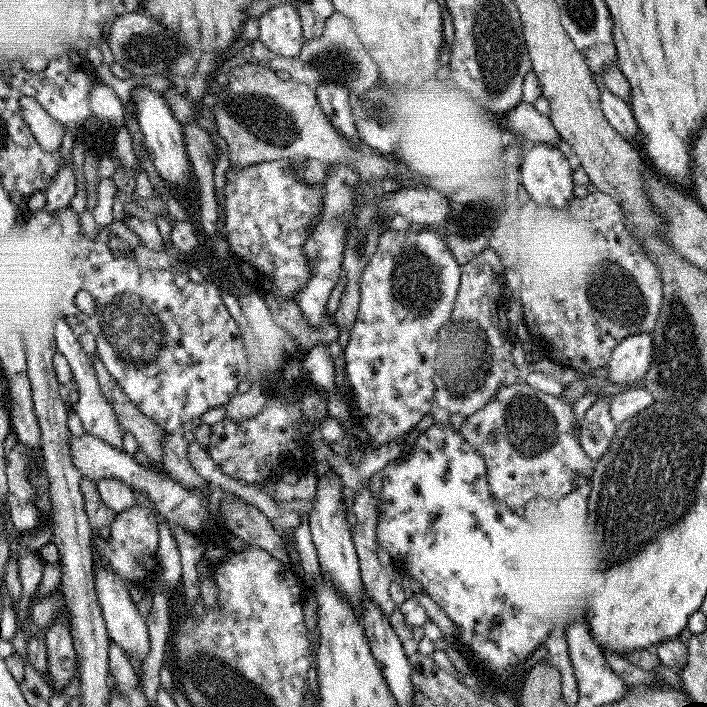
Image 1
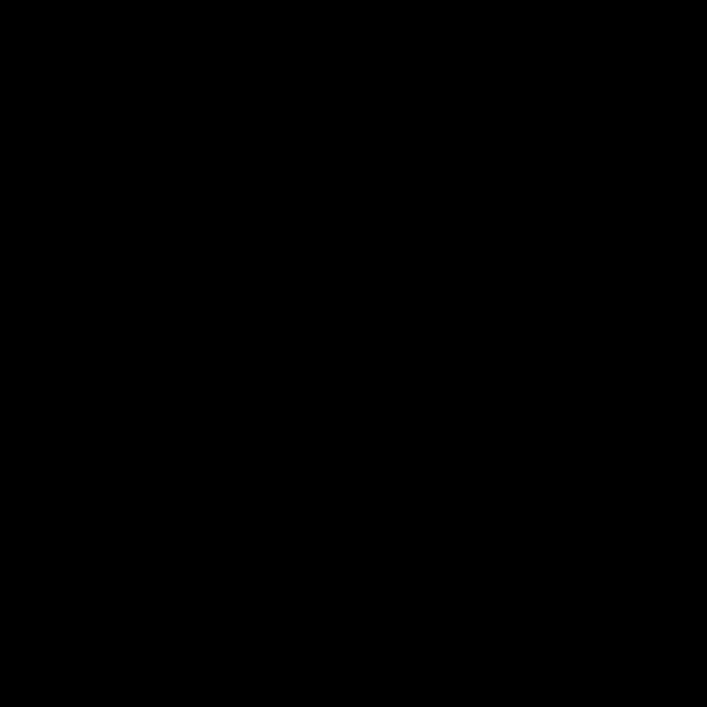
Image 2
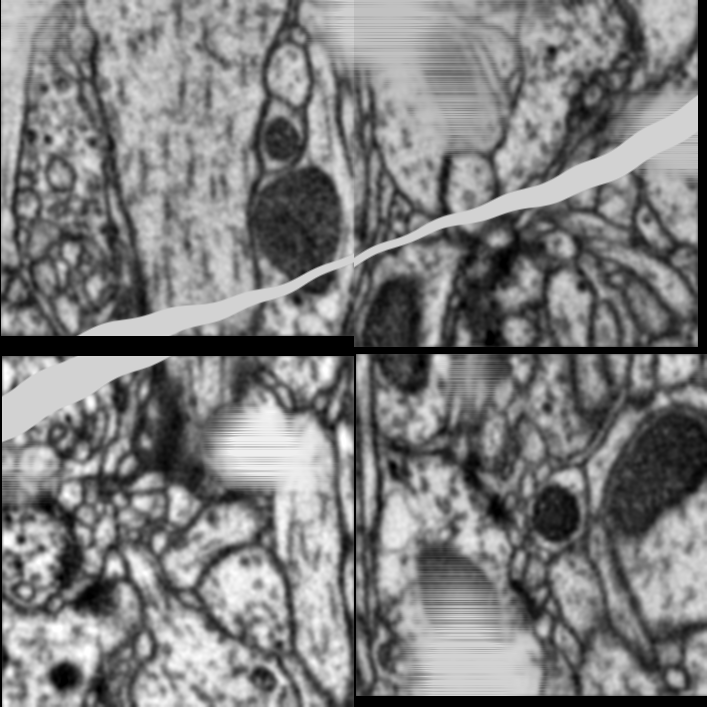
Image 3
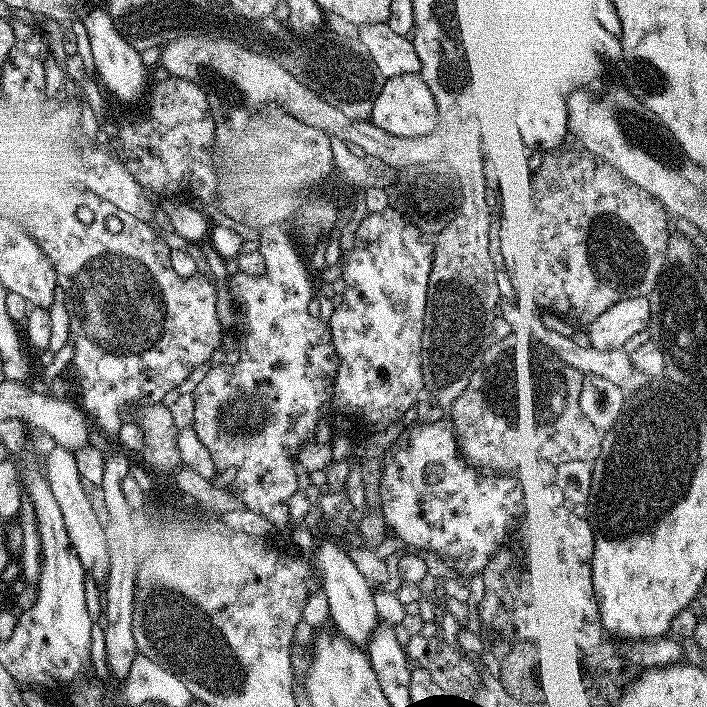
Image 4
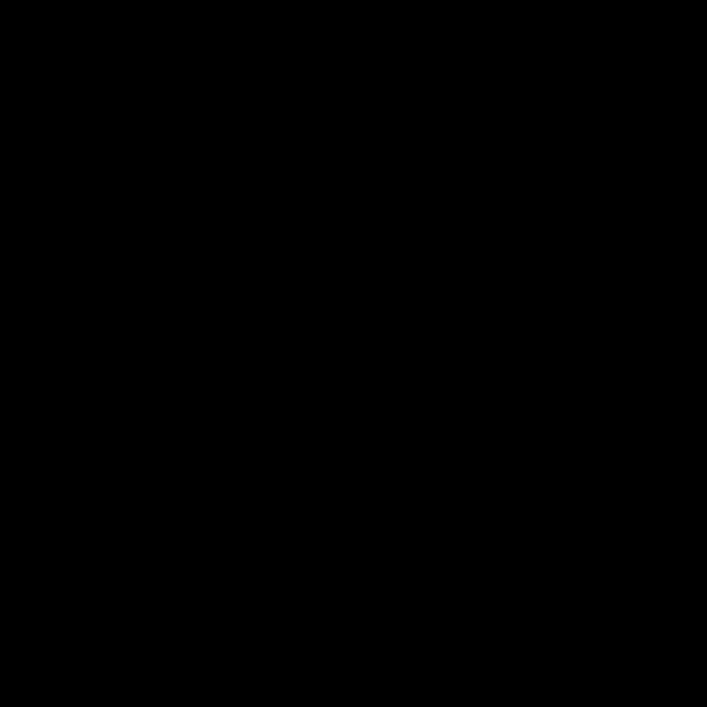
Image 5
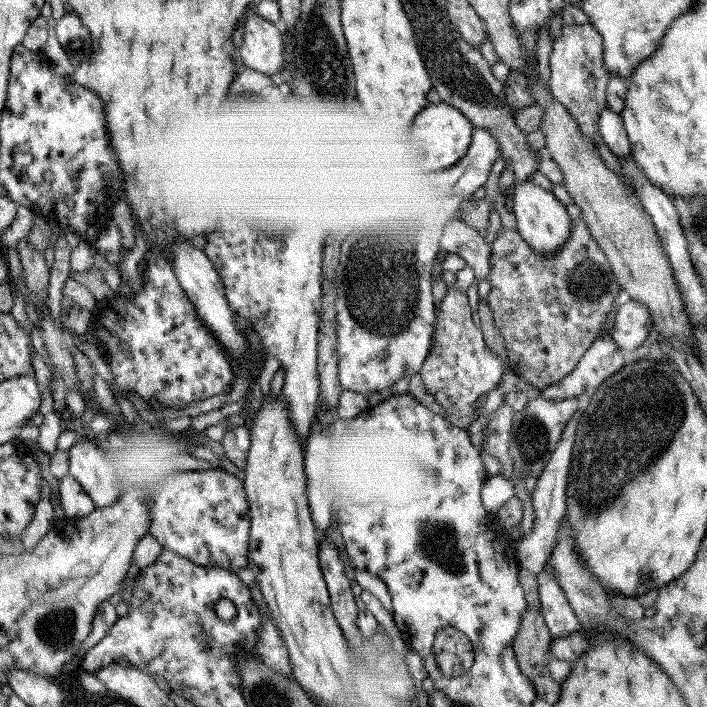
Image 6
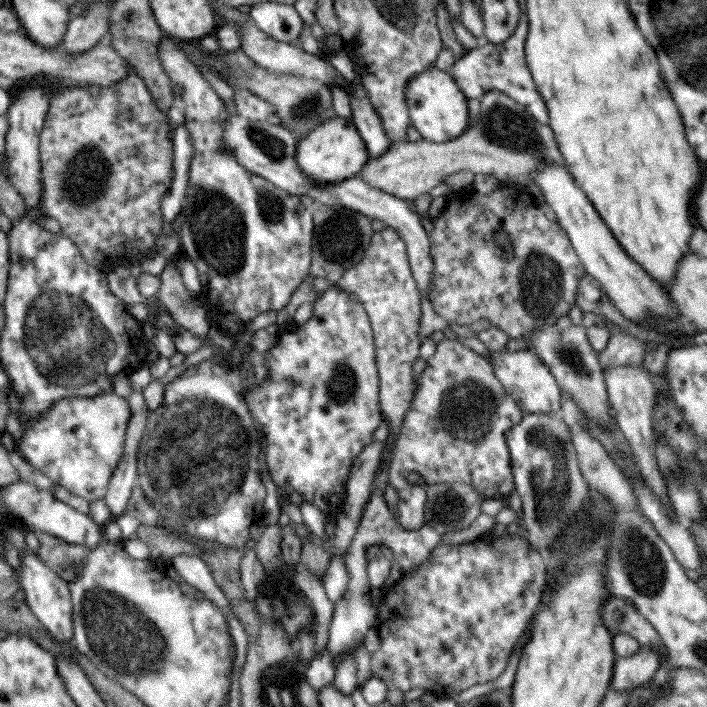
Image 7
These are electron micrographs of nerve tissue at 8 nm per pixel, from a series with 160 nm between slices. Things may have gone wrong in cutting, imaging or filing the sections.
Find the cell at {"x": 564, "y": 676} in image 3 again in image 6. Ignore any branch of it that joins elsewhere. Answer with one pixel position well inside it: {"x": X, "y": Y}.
{"x": 532, "y": 644}

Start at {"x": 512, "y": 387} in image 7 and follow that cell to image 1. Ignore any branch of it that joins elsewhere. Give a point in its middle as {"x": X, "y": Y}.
{"x": 631, "y": 360}

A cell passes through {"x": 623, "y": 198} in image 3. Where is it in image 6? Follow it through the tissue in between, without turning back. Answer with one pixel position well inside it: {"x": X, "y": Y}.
{"x": 577, "y": 79}

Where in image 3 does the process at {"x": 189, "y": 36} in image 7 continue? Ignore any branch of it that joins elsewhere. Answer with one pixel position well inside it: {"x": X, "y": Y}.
{"x": 287, "y": 76}

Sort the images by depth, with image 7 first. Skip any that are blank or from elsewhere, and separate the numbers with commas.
7, 4, 1, 6, 3

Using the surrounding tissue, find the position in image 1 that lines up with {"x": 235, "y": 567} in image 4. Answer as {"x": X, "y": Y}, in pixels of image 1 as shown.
{"x": 252, "y": 592}

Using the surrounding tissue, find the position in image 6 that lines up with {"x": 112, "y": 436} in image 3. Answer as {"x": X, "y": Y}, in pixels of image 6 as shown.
{"x": 85, "y": 374}

